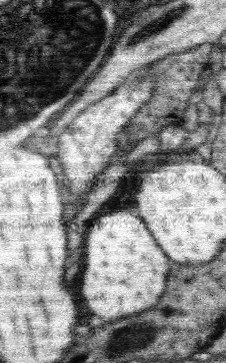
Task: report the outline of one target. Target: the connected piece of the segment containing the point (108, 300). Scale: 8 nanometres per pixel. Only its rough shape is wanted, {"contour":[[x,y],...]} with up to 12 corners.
{"contour":[[130,209],[84,235],[80,295],[95,320],[150,311],[172,261]]}

